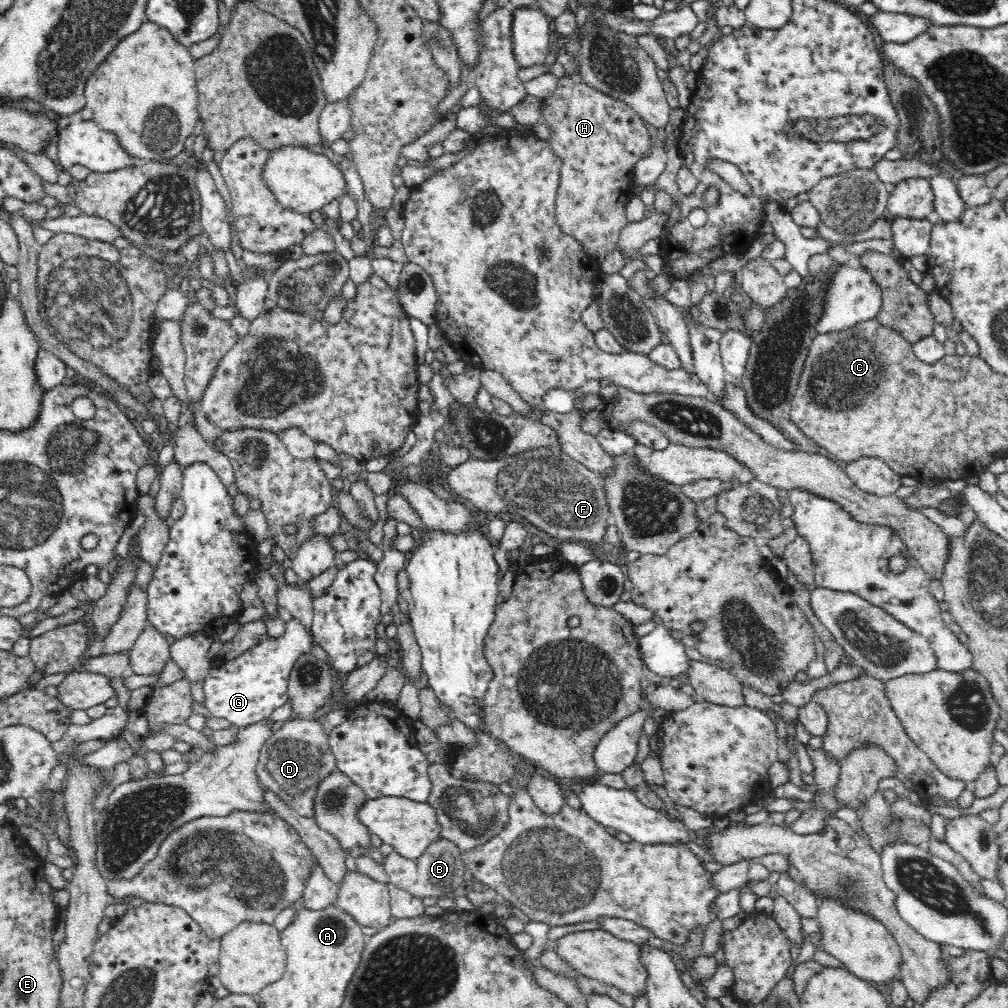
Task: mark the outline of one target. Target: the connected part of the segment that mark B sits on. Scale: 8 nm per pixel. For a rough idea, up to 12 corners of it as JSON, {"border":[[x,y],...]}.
{"border":[[441,837],[419,860],[394,851],[389,882],[421,899],[466,884],[456,844]]}

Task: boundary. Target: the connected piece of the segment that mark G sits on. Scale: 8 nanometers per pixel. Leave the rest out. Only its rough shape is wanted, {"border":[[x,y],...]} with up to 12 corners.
{"border":[[300,619],[203,680],[205,706],[236,727],[286,704],[315,638]]}

